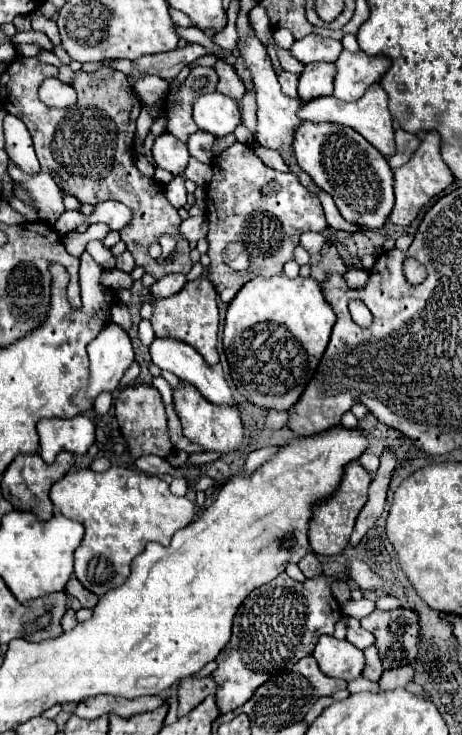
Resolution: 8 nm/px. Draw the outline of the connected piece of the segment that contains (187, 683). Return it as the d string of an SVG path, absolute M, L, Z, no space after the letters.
M211 676L207 678L185 678L179 682L177 688L177 698L179 698L179 708L177 708L177 718L189 714L193 708L197 708L207 696L215 694L217 684L211 680Z

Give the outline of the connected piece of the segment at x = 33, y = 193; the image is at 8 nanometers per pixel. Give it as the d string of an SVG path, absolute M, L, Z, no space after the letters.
M9 162L9 176L11 176L13 186L21 186L27 190L29 198L33 200L39 212L39 218L47 222L49 226L53 226L57 218L65 212L63 194L59 186L55 184L55 180L45 172L39 172L37 176L29 176L21 172L13 162Z

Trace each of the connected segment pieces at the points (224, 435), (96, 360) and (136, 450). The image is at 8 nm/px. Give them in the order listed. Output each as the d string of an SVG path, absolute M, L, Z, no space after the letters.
M179 382L179 386L173 390L173 408L181 420L183 434L195 442L207 448L207 452L217 452L219 456L231 454L237 450L237 446L243 444L243 424L239 418L239 410L233 406L217 406L201 396L201 392L189 384Z
M109 322L87 346L87 352L91 360L89 396L95 398L101 392L113 392L133 362L129 334L119 324Z
M135 384L135 386L127 386L125 390L121 390L115 402L115 416L117 416L123 438L127 440L131 458L139 458L143 454L155 454L155 456L167 458L171 452L175 452L169 440L165 406L163 406L163 400L157 388L149 384Z

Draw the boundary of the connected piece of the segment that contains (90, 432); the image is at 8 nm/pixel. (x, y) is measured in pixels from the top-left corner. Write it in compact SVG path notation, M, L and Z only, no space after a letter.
M85 416L39 420L37 432L41 438L39 456L51 464L61 450L85 454L95 442L95 424Z

